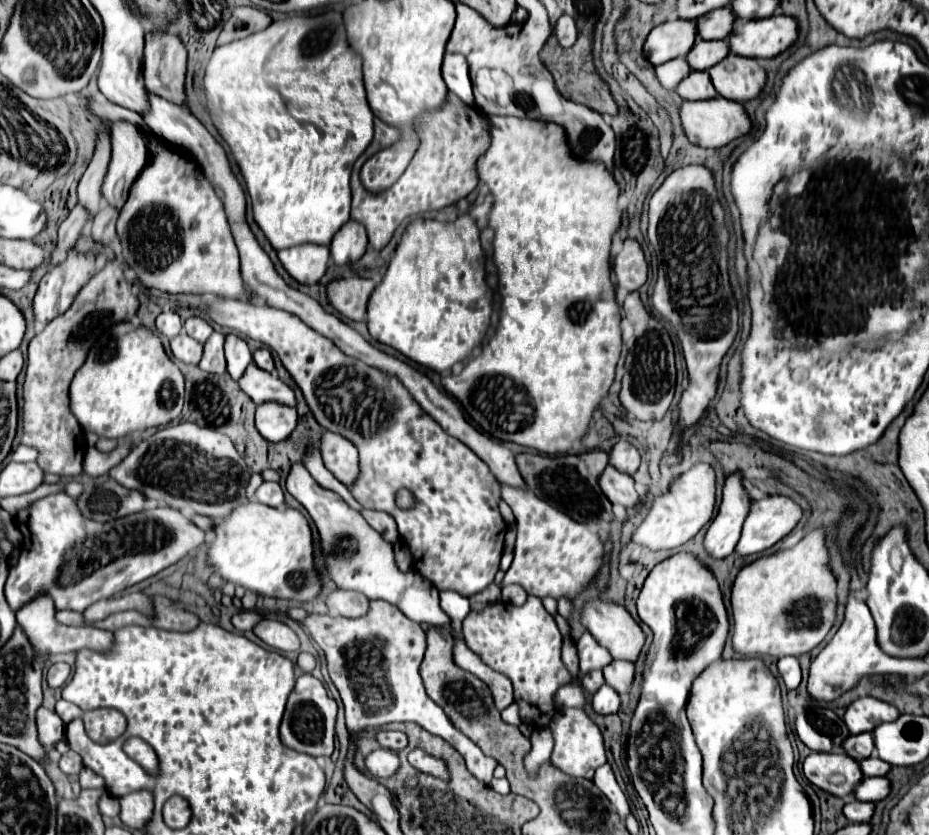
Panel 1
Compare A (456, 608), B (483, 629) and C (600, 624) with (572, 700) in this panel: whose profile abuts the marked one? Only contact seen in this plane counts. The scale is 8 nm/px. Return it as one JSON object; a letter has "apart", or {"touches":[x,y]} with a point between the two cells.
{"A":"apart","B":{"touches":[558,688]},"C":"apart"}

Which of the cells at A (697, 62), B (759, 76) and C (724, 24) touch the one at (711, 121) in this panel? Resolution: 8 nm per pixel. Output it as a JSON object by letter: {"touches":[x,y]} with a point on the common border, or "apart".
{"A":"apart","B":{"touches":[731,99]},"C":"apart"}

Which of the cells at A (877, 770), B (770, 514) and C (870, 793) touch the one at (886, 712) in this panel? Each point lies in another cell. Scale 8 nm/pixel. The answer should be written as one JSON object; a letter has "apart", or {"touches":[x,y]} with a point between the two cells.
{"A":"apart","B":"apart","C":"apart"}

